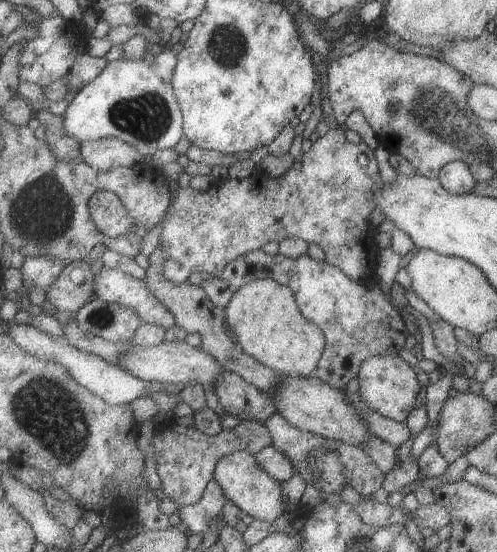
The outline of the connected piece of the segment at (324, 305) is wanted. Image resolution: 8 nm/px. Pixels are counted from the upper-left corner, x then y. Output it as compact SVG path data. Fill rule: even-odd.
M262 248L249 251L199 286L215 306L226 307L243 285L257 279L276 279L288 286L294 292L301 314L321 328L326 345L314 375L333 388L345 390L349 380L358 376L360 366L367 358L397 356L405 346L409 332L403 317L389 304L380 284L353 280L336 266L317 261L307 253L299 258L287 258L281 253L268 254Z

